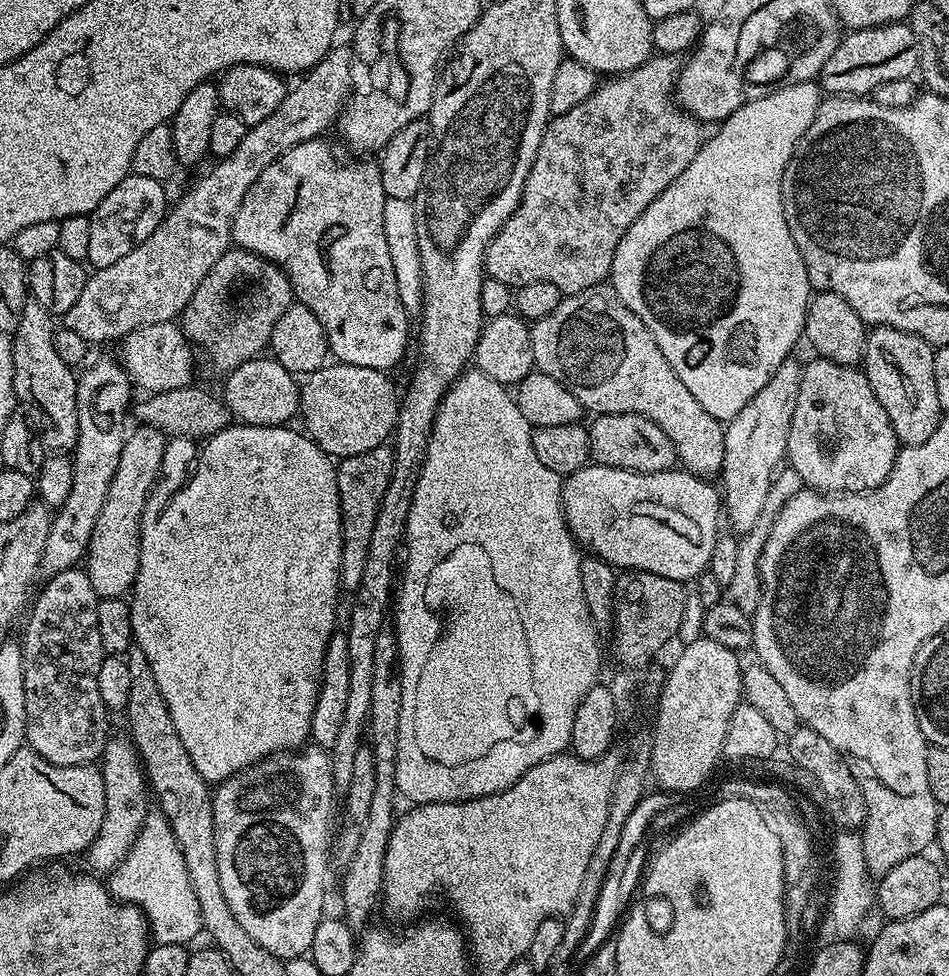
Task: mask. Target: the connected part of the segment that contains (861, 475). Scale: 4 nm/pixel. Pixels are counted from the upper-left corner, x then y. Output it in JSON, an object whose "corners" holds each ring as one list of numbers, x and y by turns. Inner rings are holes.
{"corners":[[812,358,812,361,810,361,808,365,805,363,802,369,797,406,795,407,793,422,790,424,789,444,786,457,787,463,801,475,801,482,804,486,818,492,827,493,829,491,828,484,856,484,852,486,875,486,882,484,884,479,890,474,890,470,896,461,898,441,894,434,894,426,890,426,890,418,886,418,886,410,882,410,882,402,878,402,874,390,870,390,870,382,865,378,863,371,856,366,836,364,833,360,823,358]]}

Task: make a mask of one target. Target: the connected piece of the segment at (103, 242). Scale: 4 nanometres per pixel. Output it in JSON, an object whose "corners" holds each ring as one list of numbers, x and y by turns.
{"corners":[[135,174,125,176,102,202,88,216,90,222,90,254,87,263,93,269,114,266,126,254,138,250,154,230,163,222,164,217,170,207,168,192,161,181,154,178,142,178]]}

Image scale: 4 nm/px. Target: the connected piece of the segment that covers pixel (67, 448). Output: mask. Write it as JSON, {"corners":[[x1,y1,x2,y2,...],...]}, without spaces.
{"corners":[[29,298,26,306,22,306,18,330,11,333,14,390,19,403,38,406,44,419,42,442,45,449,52,454,68,454,75,449,78,438,78,376,72,373,75,372,73,365,62,362,62,357,54,350,56,330,52,313]]}

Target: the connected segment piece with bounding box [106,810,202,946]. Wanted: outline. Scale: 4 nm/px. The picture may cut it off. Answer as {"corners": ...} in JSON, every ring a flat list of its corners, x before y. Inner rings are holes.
{"corners":[[160,810,149,811,134,846,126,854,112,881,106,887,115,899,125,904,135,904,148,919,150,936,156,944,191,945,196,935,201,935,200,903,182,858,182,850]]}

